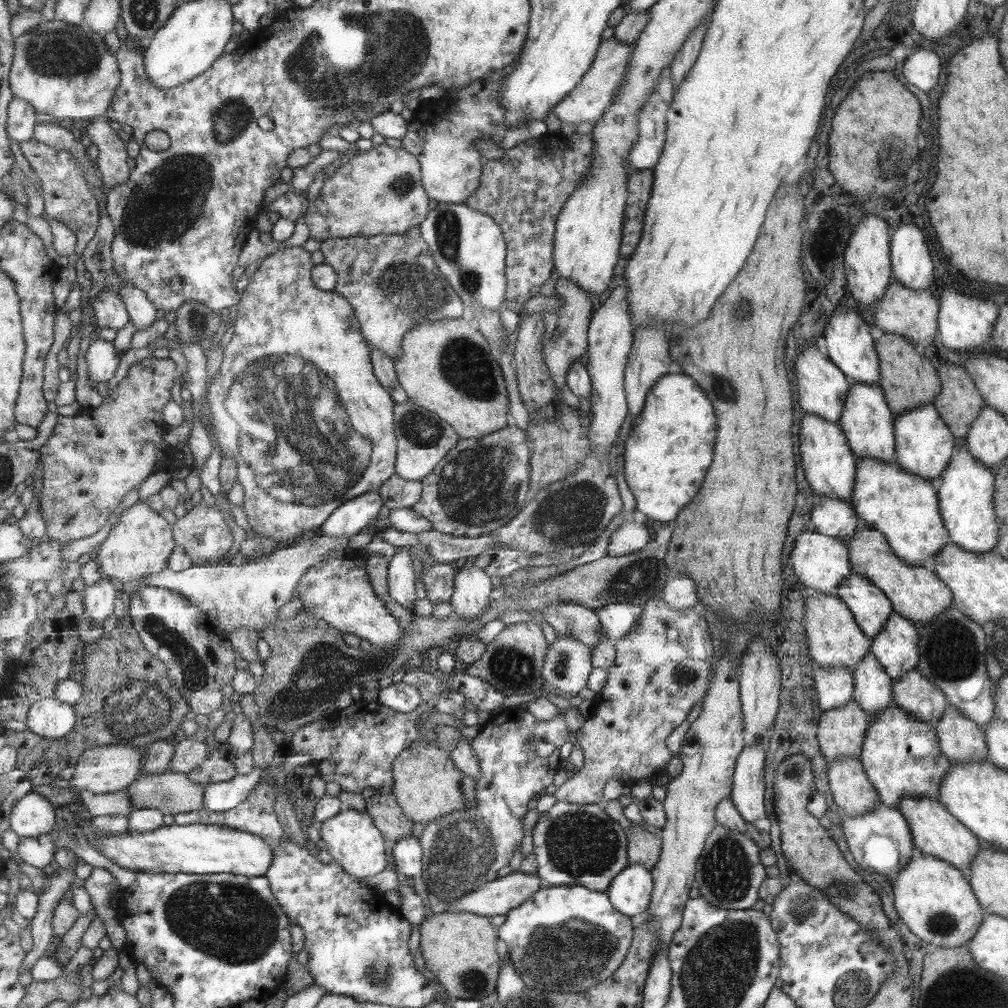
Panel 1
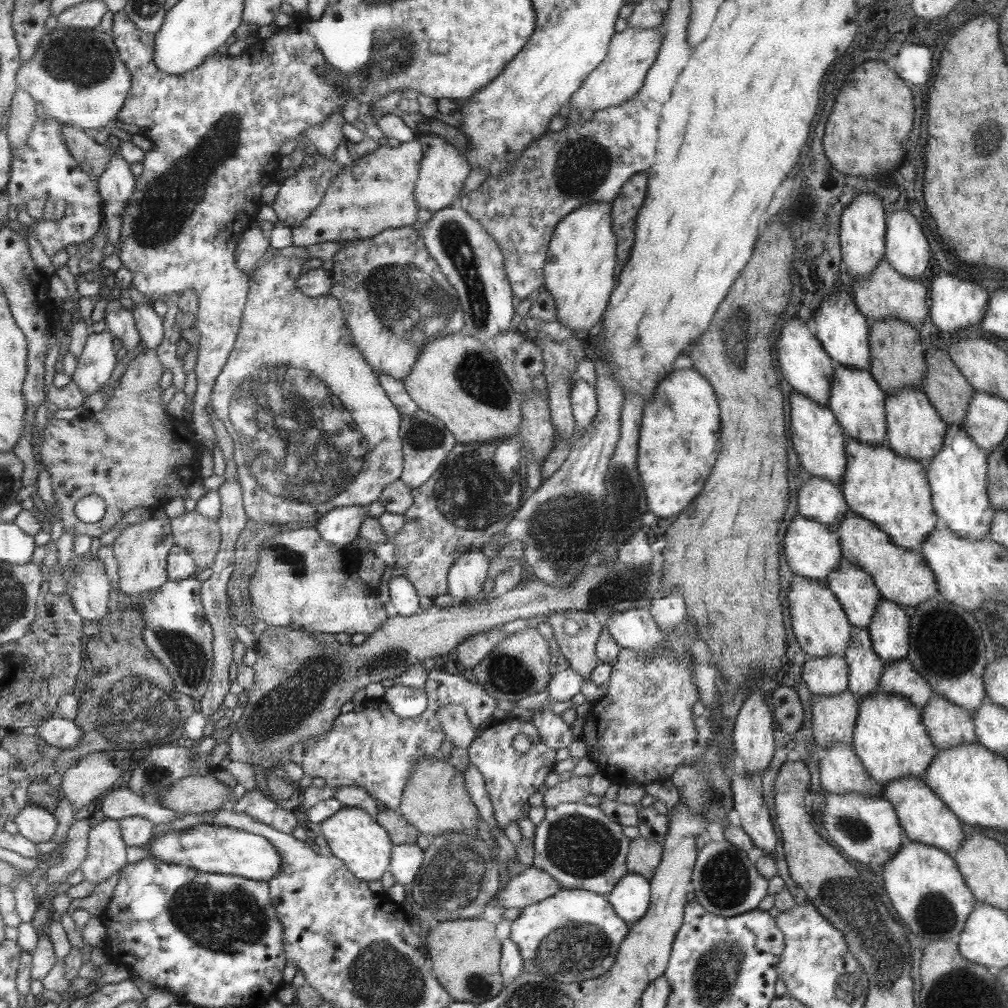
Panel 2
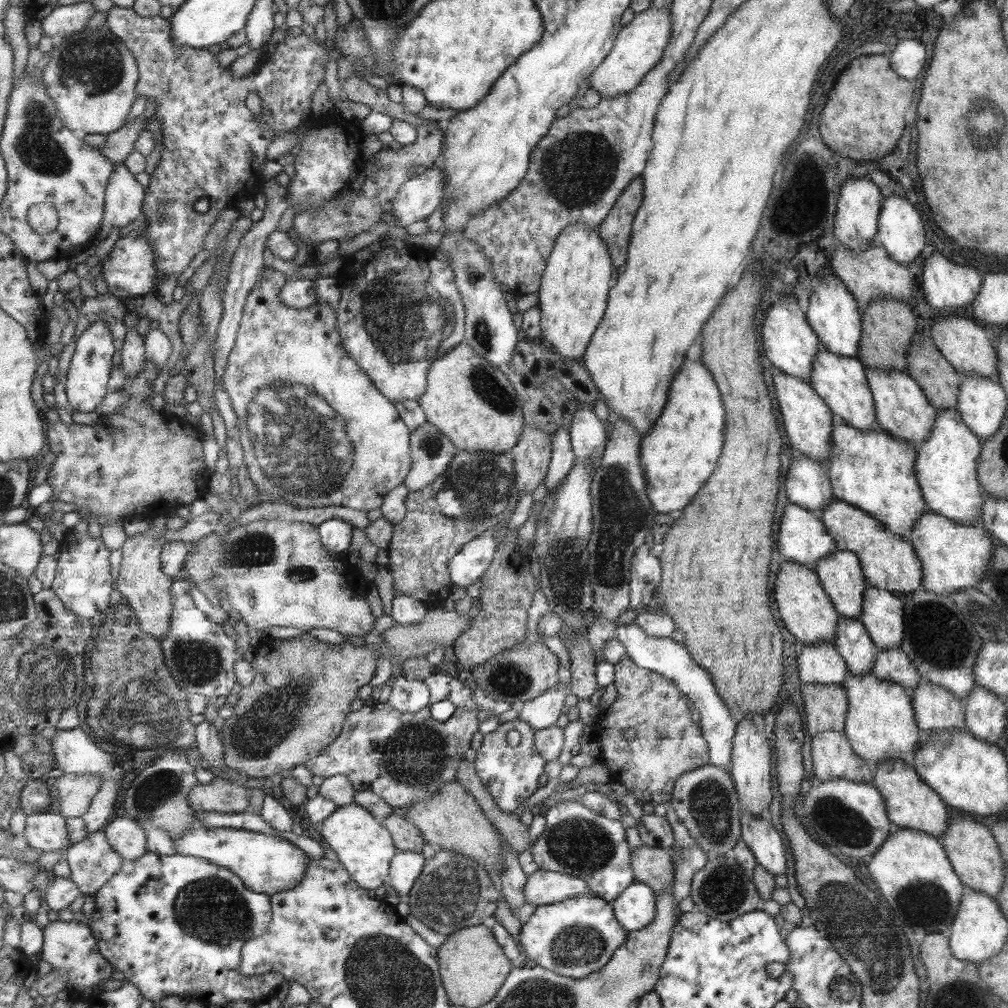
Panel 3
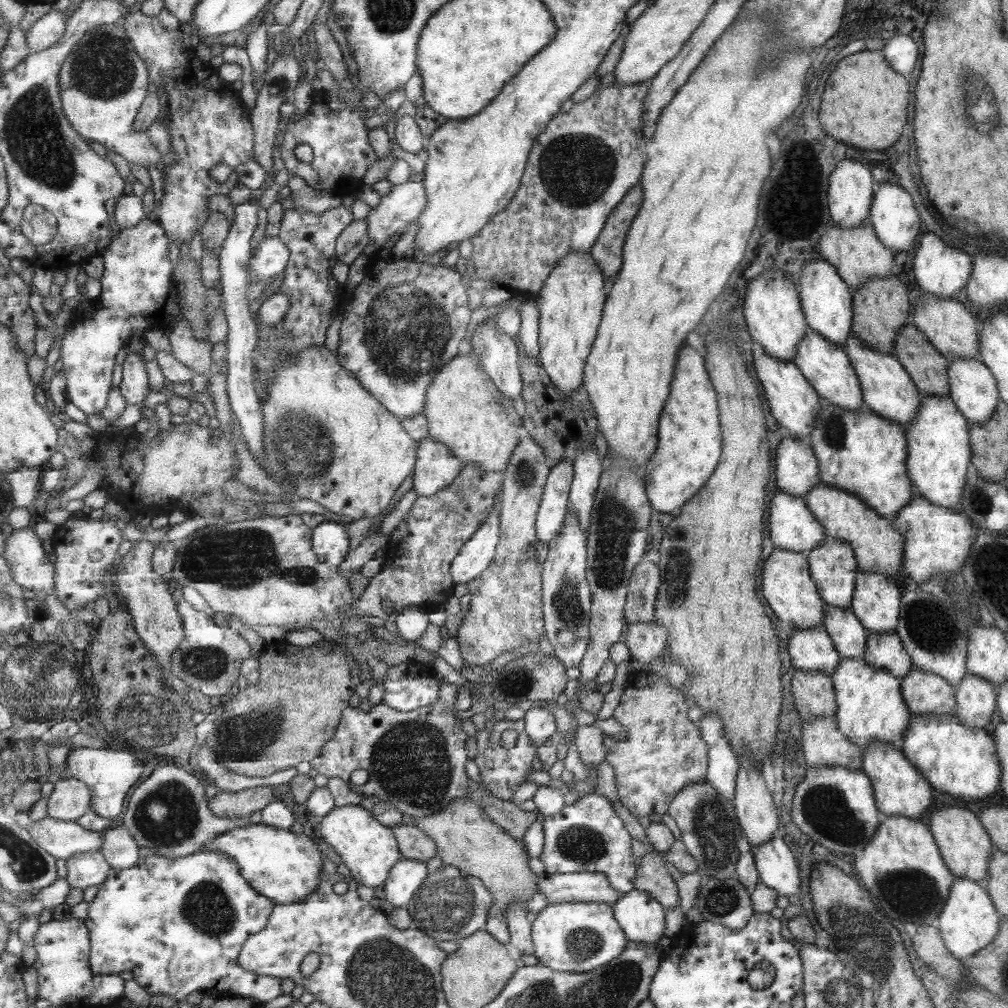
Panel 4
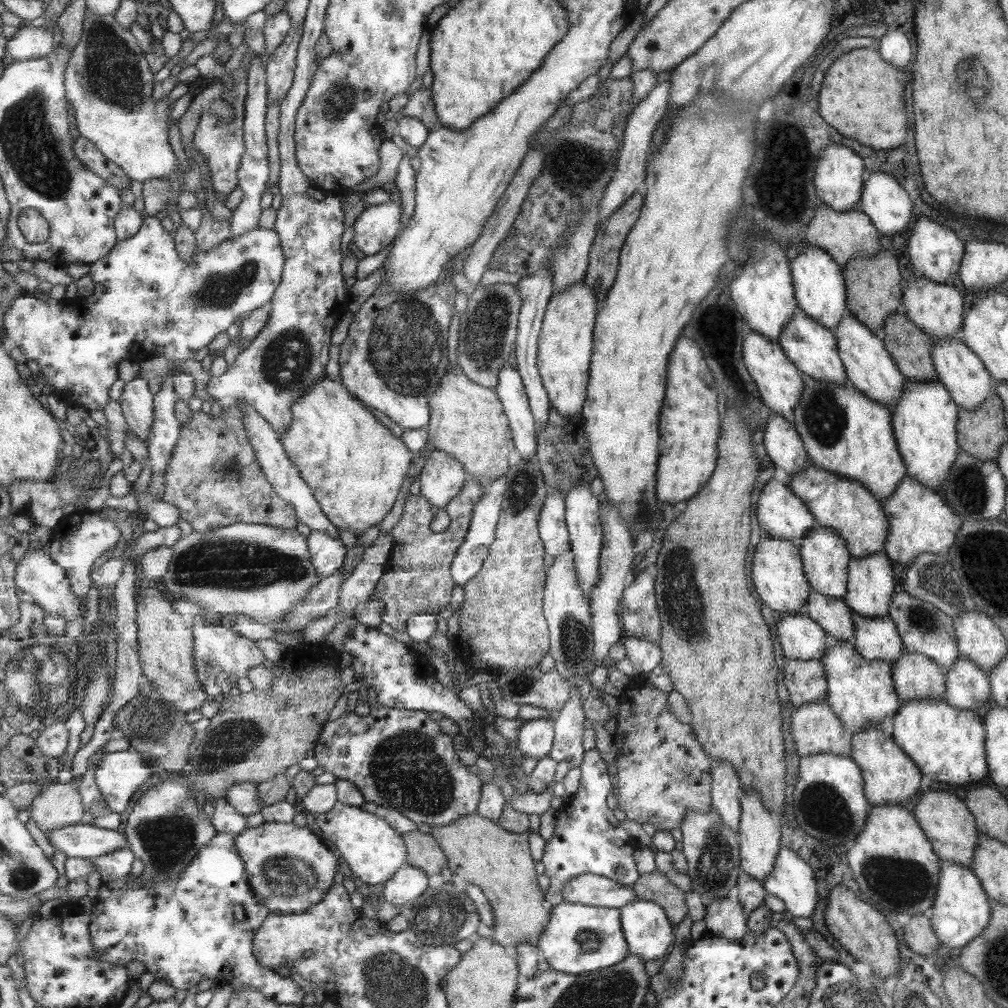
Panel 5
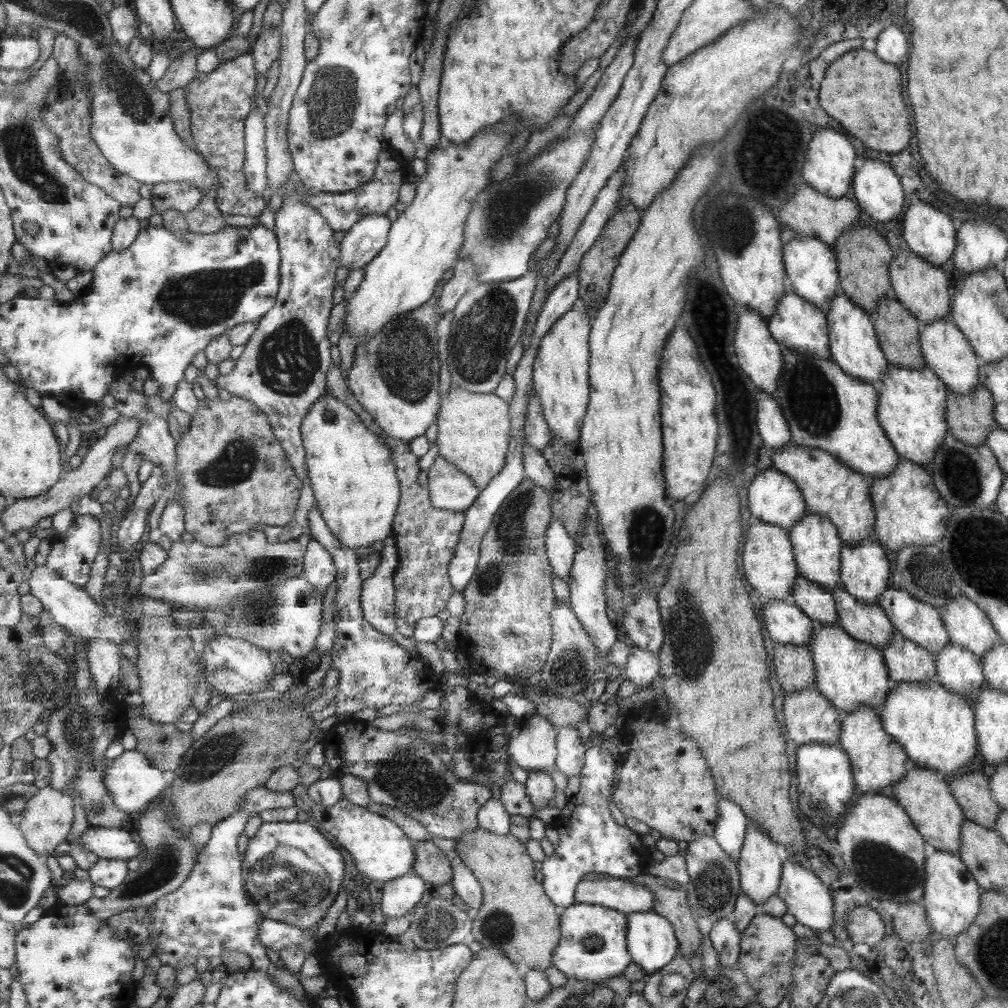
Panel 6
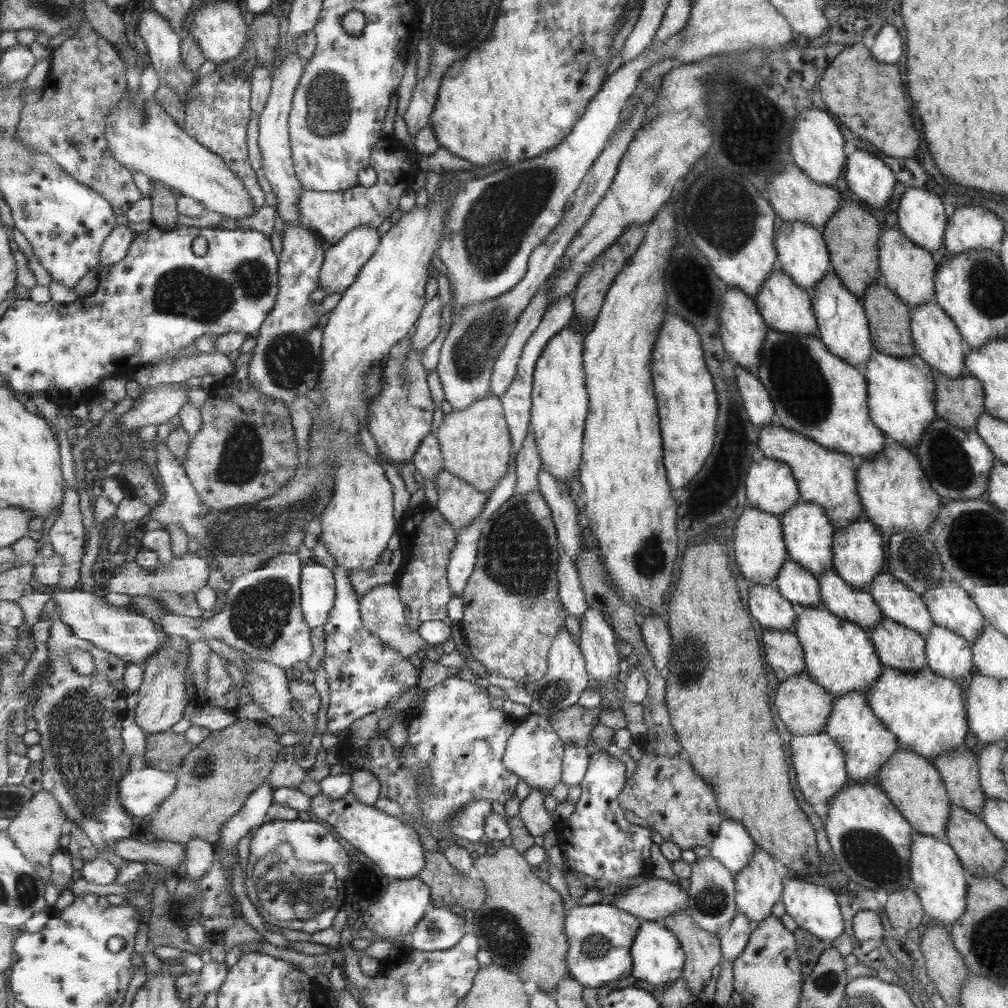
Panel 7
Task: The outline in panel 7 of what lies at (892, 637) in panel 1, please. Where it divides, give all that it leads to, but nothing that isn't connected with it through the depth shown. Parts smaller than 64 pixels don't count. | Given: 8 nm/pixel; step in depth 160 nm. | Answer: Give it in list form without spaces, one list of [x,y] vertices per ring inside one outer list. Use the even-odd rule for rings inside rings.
[[[863,516],[845,529],[833,532],[833,569],[849,586],[857,590],[867,590],[873,579],[879,576],[883,568],[883,538],[879,536],[877,526]]]

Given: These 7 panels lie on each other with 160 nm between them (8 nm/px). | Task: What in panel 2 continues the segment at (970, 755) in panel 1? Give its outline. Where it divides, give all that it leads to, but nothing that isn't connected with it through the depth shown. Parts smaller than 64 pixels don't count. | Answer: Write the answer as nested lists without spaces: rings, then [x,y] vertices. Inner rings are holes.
[[[938,695],[922,709],[924,725],[937,750],[977,742],[973,715]]]

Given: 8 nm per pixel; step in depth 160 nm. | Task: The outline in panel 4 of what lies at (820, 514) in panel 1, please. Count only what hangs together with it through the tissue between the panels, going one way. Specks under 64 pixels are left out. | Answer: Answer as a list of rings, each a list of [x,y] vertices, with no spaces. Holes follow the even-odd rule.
[[[784,432],[781,434],[781,437],[782,439],[776,451],[776,469],[774,470],[776,487],[785,494],[804,498],[820,482],[816,455],[807,439],[795,439]]]

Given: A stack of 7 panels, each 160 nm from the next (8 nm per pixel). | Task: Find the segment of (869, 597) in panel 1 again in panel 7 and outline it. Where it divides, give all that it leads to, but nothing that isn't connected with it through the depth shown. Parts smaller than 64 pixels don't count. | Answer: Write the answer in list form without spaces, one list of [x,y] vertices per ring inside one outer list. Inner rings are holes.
[[[797,502],[789,508],[787,513],[781,515],[781,530],[784,534],[784,543],[788,551],[787,558],[797,562],[805,568],[815,579],[819,579],[821,574],[829,571],[831,568],[831,558],[834,552],[831,552],[831,538],[833,538],[834,528],[831,528],[827,512],[824,507],[819,507],[814,503]]]

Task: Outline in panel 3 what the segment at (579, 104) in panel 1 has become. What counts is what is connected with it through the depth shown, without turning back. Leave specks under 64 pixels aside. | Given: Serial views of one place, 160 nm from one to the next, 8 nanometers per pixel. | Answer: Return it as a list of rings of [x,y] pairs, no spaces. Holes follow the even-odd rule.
[[[668,6],[649,8],[634,15],[629,24],[621,27],[608,57],[589,75],[589,89],[599,93],[600,99],[613,99],[636,89],[648,70],[653,69],[661,60],[661,54],[671,38],[671,33],[672,20]]]

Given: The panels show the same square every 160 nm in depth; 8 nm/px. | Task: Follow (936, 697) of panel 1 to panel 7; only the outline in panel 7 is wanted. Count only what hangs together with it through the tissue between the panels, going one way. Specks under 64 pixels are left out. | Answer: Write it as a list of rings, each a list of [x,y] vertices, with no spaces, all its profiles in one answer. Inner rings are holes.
[[[835,570],[825,571],[817,582],[822,608],[831,611],[837,618],[852,622],[867,632],[881,621],[883,612],[872,595],[867,590],[849,586]]]

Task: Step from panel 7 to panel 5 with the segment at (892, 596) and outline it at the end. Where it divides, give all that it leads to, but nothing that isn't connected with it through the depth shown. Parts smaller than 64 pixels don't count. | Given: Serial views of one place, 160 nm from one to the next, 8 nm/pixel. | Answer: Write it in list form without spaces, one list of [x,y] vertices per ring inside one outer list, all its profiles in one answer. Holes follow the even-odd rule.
[[[902,591],[892,597],[888,616],[895,623],[907,653],[922,654],[930,658],[940,666],[943,672],[956,664],[960,652],[956,643],[952,618],[945,616],[939,608]]]

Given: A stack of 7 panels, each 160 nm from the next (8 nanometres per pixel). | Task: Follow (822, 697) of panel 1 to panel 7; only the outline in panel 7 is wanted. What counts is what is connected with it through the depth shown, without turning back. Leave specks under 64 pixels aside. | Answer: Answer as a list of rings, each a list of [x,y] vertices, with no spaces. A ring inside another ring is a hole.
[[[751,584],[748,589],[748,605],[749,614],[757,619],[759,627],[779,632],[792,632],[795,629],[793,626],[796,622],[796,606],[780,594],[775,584]]]

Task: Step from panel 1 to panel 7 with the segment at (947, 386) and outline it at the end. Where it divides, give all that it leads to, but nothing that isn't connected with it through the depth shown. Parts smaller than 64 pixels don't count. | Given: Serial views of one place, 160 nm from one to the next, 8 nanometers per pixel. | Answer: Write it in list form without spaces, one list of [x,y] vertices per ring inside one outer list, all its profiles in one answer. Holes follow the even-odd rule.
[[[881,280],[870,284],[861,300],[869,320],[873,346],[883,354],[892,355],[893,358],[912,357],[915,347],[912,345],[912,334],[909,334],[909,310],[905,303],[901,304],[899,298],[885,287]]]

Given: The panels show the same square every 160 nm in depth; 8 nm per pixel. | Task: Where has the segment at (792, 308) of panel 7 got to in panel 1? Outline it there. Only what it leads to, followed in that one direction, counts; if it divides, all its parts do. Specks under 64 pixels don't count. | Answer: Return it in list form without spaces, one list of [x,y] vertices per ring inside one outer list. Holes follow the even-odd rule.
[[[851,382],[844,412],[837,423],[840,429],[844,430],[849,446],[852,446],[853,454],[856,454],[857,458],[874,458],[881,462],[890,462],[896,456],[894,417],[880,386]]]

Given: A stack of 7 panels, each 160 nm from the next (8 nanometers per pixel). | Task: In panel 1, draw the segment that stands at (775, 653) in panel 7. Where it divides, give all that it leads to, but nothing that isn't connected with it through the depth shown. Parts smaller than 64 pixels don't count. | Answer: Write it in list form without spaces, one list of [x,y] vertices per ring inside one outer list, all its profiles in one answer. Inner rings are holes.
[[[855,700],[849,701],[847,705],[841,708],[823,712],[817,721],[816,739],[824,758],[835,760],[846,756],[847,758],[858,759],[870,721],[871,716],[866,711],[861,710]]]

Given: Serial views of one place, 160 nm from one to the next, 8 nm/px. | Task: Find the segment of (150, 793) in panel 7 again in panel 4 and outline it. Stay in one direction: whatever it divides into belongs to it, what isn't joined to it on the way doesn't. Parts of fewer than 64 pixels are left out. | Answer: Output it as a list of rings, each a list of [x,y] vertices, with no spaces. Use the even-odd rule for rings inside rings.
[[[70,747],[65,762],[65,775],[78,778],[92,787],[91,809],[97,815],[111,819],[125,810],[125,800],[145,770],[145,766],[131,752],[109,748]]]

